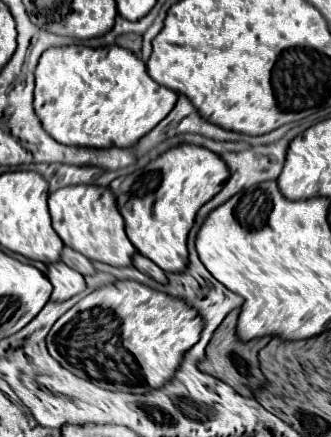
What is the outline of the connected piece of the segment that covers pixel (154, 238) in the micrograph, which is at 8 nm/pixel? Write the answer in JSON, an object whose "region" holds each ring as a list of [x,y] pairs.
{"region":[[[182,144],[164,152],[146,168],[116,178],[110,190],[136,250],[156,262],[164,272],[184,272],[188,264],[188,232],[194,226],[196,212],[222,190],[226,180],[228,170],[218,154],[200,146]]]}

